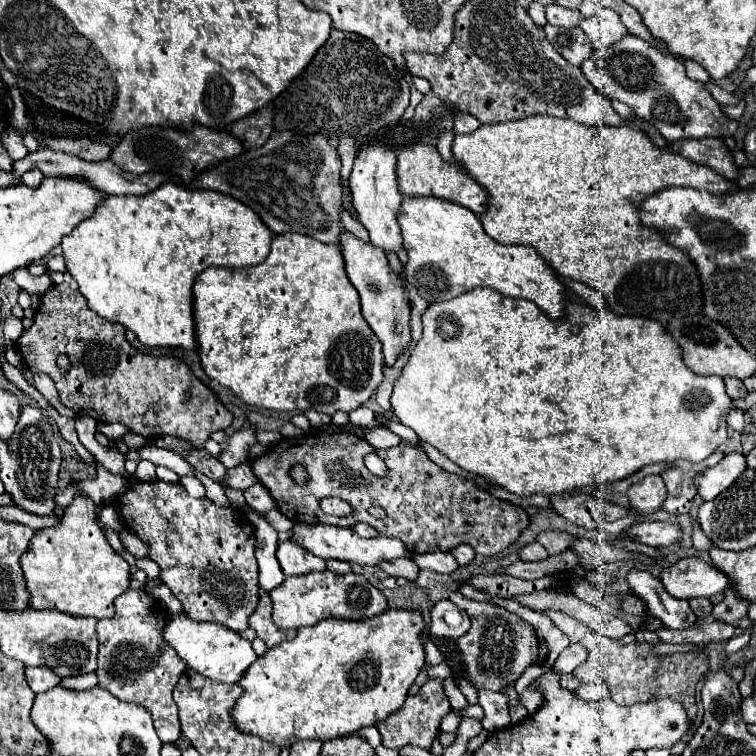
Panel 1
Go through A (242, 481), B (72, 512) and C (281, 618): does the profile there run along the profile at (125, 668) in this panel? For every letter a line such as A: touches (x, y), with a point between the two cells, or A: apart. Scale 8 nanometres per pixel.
A: apart
B: touches (115, 606)
C: apart

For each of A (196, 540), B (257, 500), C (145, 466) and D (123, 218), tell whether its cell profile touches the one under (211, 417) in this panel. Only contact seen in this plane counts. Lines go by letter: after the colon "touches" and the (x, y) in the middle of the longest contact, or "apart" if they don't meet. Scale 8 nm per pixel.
A: touches (88, 415)
B: apart
C: apart
D: touches (88, 305)

